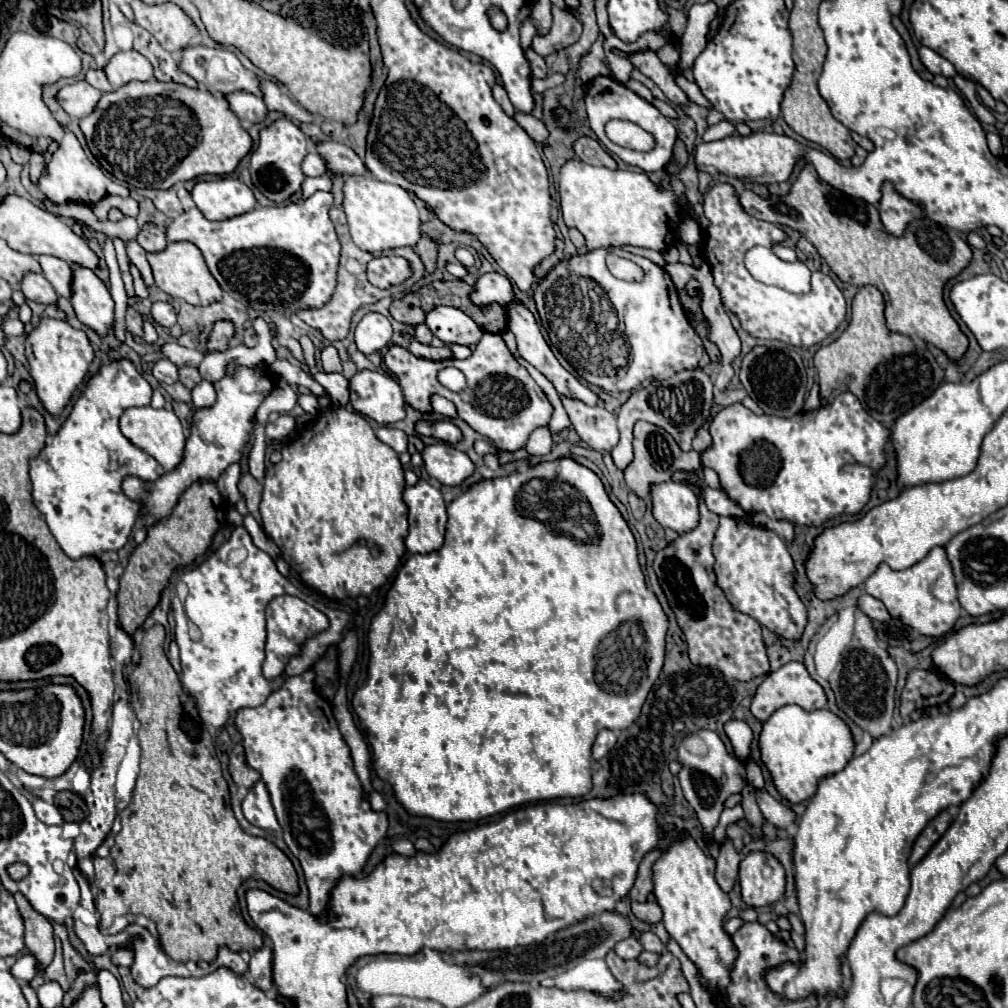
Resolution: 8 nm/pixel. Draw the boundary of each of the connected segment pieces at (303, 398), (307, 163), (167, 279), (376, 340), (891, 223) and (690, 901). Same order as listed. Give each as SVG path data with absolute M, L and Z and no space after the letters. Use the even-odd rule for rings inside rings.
M298 395L298 405L306 411L306 413L310 413L310 415L316 415L318 413L318 401L316 401L316 397L312 397L312 395Z
M310 151L304 161L302 161L302 171L308 177L316 177L320 173L324 173L324 163L320 161L320 157L316 157L316 151Z
M172 241L172 243L168 243L166 249L162 249L158 253L146 253L146 259L150 263L156 287L160 287L164 293L168 293L176 299L184 299L192 305L212 305L222 299L222 289L216 283L216 279L210 275L206 261L194 243Z
M378 313L364 315L354 331L356 347L364 355L386 349L390 339L392 339L392 325L384 315L378 315Z
M884 185L882 189L882 201L878 205L878 211L880 211L880 217L882 217L882 223L886 227L886 231L890 235L900 235L904 233L906 225L912 221L912 219L918 219L922 217L922 209L912 203L912 201L904 201L904 197L900 197L892 185Z
M694 839L674 843L654 865L654 895L664 911L664 927L682 947L686 957L696 965L708 983L708 993L722 993L730 983L730 971L738 957L732 937L724 931L724 917L730 911L730 897L716 885L714 859L706 855Z

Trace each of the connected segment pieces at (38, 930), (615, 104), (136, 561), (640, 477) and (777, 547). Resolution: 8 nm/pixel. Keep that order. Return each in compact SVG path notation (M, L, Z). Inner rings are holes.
M16 893L16 903L18 909L24 917L26 923L26 949L32 953L40 969L46 969L54 957L54 935L52 935L52 925L50 921L36 913L32 905L26 901L22 893Z
M596 77L592 81L592 85L586 89L586 111L588 111L588 121L590 121L590 127L592 131L598 135L600 143L610 151L610 153L616 153L622 161L630 163L630 165L636 165L640 167L642 171L646 173L652 173L652 171L660 171L666 167L666 163L670 161L672 157L672 147L674 147L674 141L676 141L676 129L674 125L648 101L644 101L642 97L638 97L634 91L630 91L628 87L624 85L618 85L612 77ZM610 119L628 119L628 121L634 121L638 123L642 129L646 129L648 133L652 133L656 137L656 147L650 151L650 153L632 153L630 149L626 147L620 147L616 143L612 143L606 133L604 133L604 125L610 121Z
M202 479L184 491L184 495L180 497L170 515L166 515L154 527L148 529L146 539L140 545L136 545L136 549L128 559L124 575L120 577L118 623L126 633L132 635L144 623L148 613L160 601L160 593L166 587L172 573L176 571L176 567L186 567L194 563L196 557L206 553L224 517L226 517L226 503L216 483Z
M636 421L636 425L634 425L634 459L624 469L624 481L640 499L648 497L650 483L668 481L672 477L672 473L678 469L696 471L700 467L702 467L702 459L696 451L684 453L684 451L680 451L680 447L672 439L672 435L668 435L664 429L660 429L652 423L646 423L646 421Z
M720 517L712 551L716 557L716 583L724 591L732 609L750 615L762 627L788 641L800 641L808 623L808 613L794 589L796 569L782 537L764 527L754 527L748 521Z

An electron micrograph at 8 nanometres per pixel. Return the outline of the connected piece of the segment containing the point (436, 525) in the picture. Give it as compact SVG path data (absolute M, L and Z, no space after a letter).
M418 481L414 487L406 487L404 502L410 509L410 535L406 537L408 553L432 553L440 549L446 529L446 503L440 489L426 481Z

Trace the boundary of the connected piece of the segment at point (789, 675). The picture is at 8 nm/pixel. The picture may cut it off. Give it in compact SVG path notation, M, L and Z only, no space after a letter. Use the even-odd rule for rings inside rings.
M786 663L778 671L772 671L764 679L764 683L758 687L754 701L752 701L752 713L754 713L756 719L766 721L776 709L780 709L784 705L800 705L806 711L814 711L814 709L826 707L826 703L828 703L828 699L826 699L822 685L808 675L804 663Z

